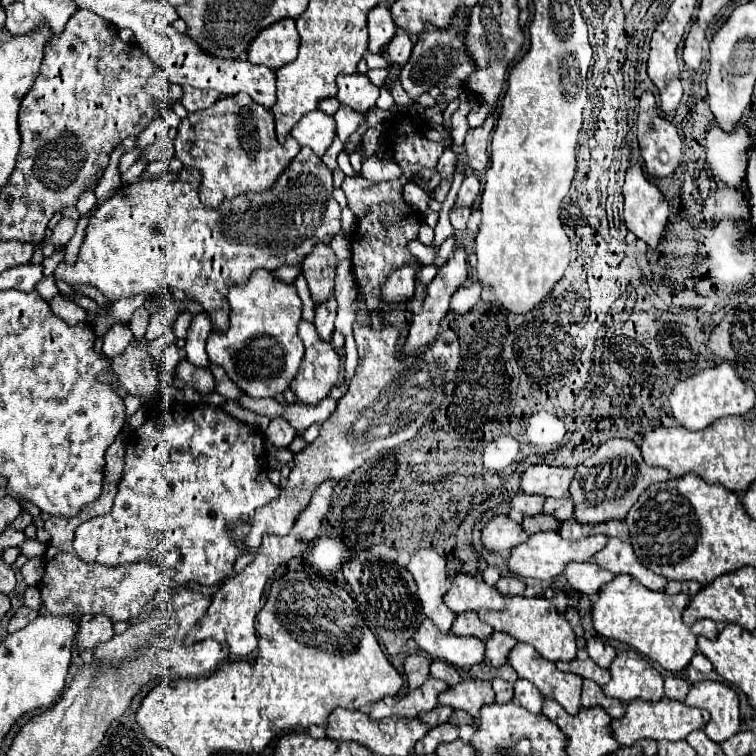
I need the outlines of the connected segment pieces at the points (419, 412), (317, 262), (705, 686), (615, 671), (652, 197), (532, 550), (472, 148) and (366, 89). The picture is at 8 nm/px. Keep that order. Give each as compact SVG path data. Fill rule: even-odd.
M386 324L382 330L366 330L366 326L354 328L360 356L356 376L352 378L352 384L344 398L340 398L338 408L322 424L320 436L300 454L296 454L294 468L280 492L280 498L256 510L252 530L244 538L244 552L256 552L264 534L288 534L298 514L308 506L312 492L326 478L346 478L368 458L372 458L374 452L396 446L398 440L416 436L428 416L432 416L440 408L444 386L454 378L460 364L458 334L452 328L446 328L430 346L426 346L420 356L408 358L396 356L398 336L398 328L390 324Z
M318 242L318 246L314 246L314 250L302 262L302 272L308 280L308 288L316 304L330 298L334 292L336 262L338 262L336 254L324 242Z
M700 680L692 684L684 704L710 712L710 720L704 726L704 732L714 742L728 740L740 730L738 694L726 682Z
M632 650L616 654L608 670L612 674L612 680L604 684L602 690L624 704L634 698L660 700L664 696L664 678L660 672L646 658Z
M638 162L628 168L622 194L624 222L628 230L644 240L650 248L656 248L666 228L670 208L660 188L644 176L644 170Z
M538 532L538 534L532 534L520 546L514 546L510 550L508 570L512 574L516 574L516 576L522 576L522 578L550 580L556 574L560 574L568 562L586 562L586 560L590 560L598 550L602 550L604 544L606 544L606 536L604 534L588 536L588 538L580 540L580 542L570 542L570 540L564 540L562 536L558 536L556 532Z
M490 116L482 126L468 130L464 150L468 154L468 164L474 170L484 170L488 166L488 138L494 128L494 118Z
M360 72L340 74L336 78L336 84L338 84L336 98L358 112L368 112L378 98L378 88L368 80L366 74L360 74Z

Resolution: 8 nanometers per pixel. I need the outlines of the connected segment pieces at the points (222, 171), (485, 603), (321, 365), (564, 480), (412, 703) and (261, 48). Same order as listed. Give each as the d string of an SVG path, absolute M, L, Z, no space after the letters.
M242 92L220 98L208 110L188 114L178 126L174 144L176 158L184 168L194 168L202 174L198 194L206 208L218 208L222 200L232 200L248 192L270 190L300 150L292 136L280 144L274 134L272 112Z
M458 574L452 580L450 590L444 596L444 604L454 612L466 612L466 610L502 610L504 596L488 586L484 580L478 576L468 576L468 574Z
M300 320L298 334L306 346L306 354L294 382L290 384L290 390L298 396L300 402L316 404L338 384L340 356L330 342L318 336L312 322Z
M530 464L520 474L520 490L524 494L540 494L552 498L568 496L568 484L574 476L574 468Z
M428 678L420 688L410 690L404 696L396 696L392 700L392 704L388 704L384 700L374 702L370 706L368 716L372 720L380 720L386 716L412 716L412 718L416 718L420 712L426 712L426 710L432 710L434 706L438 706L436 698L446 688L448 688L446 682L436 680L436 678Z
M292 18L274 22L272 26L258 32L246 50L250 62L264 64L272 70L292 62L298 54L298 32Z

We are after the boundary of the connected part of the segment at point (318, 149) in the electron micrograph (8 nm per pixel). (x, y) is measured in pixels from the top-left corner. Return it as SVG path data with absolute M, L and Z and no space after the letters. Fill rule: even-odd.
M314 110L306 114L290 132L300 146L312 148L318 156L326 152L326 148L332 144L332 138L336 134L336 122L332 116L324 114L322 110Z

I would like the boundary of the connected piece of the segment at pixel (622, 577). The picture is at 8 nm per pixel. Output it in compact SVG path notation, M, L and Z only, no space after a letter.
M618 574L600 588L598 600L592 604L592 626L606 638L620 640L636 648L642 656L658 662L670 672L684 670L696 654L696 628L682 624L682 608L690 598L686 594L664 594L648 590L628 574Z

